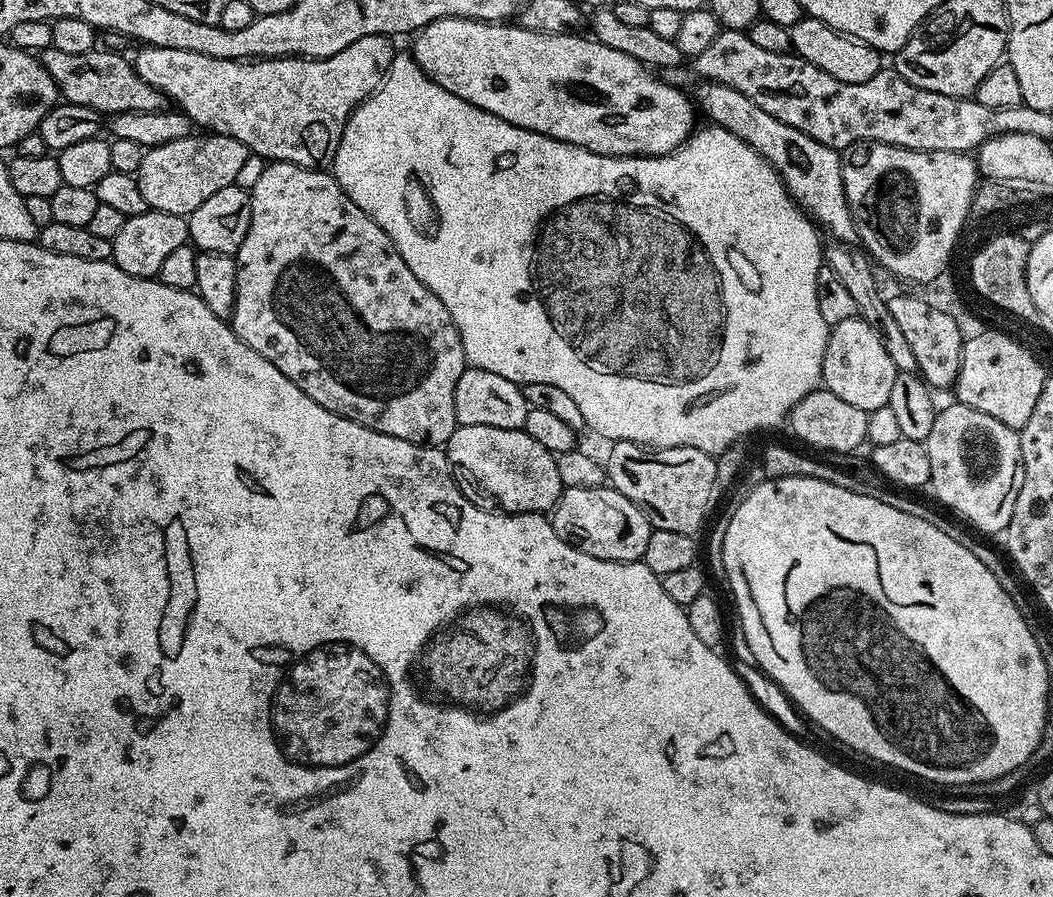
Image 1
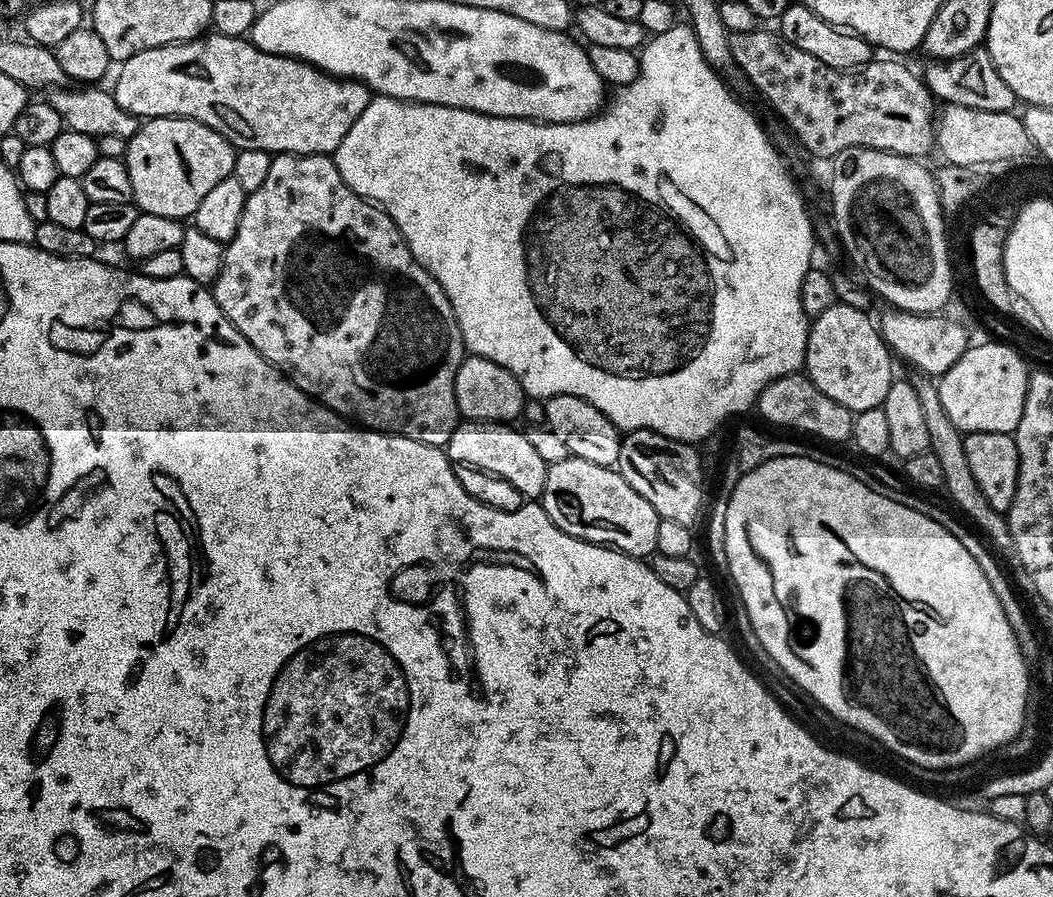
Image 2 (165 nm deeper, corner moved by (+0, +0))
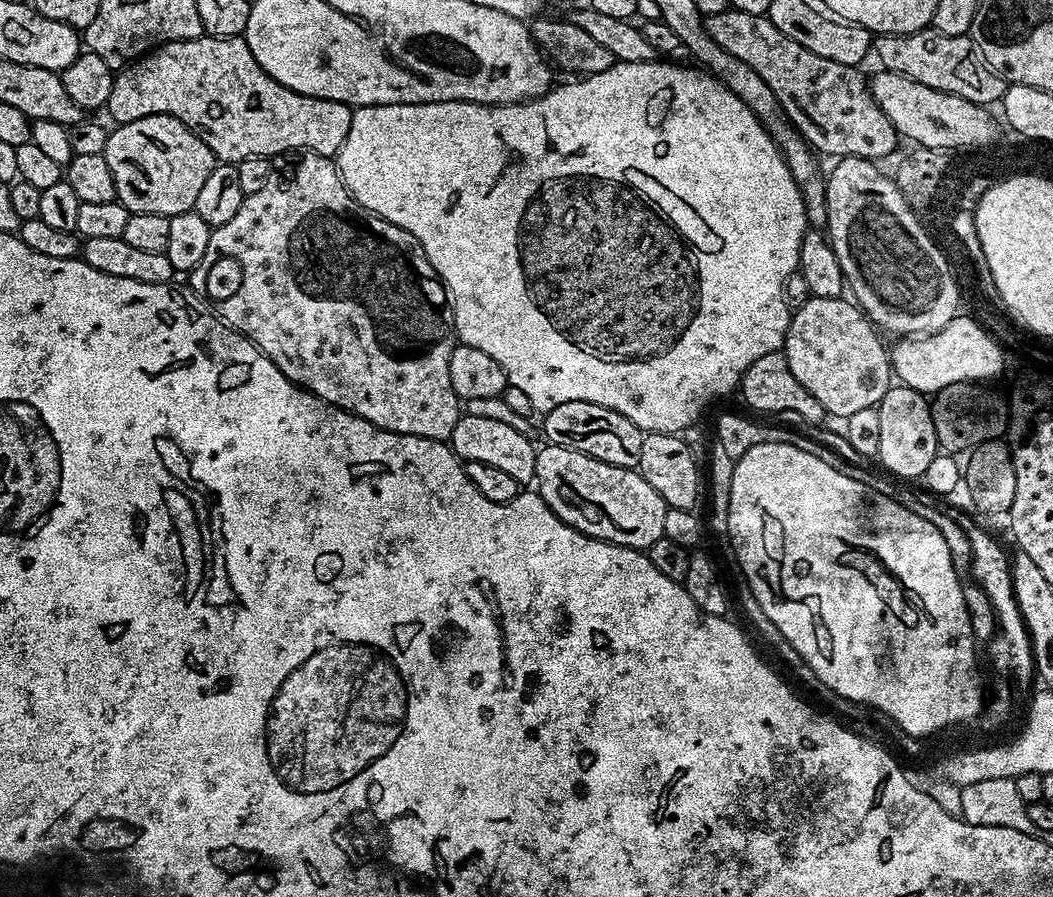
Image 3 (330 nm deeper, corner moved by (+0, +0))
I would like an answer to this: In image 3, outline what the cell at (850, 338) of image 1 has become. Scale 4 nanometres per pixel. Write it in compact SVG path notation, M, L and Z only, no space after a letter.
M812 296L801 308L791 313L783 353L790 370L818 402L822 402L829 417L843 418L858 410L877 407L880 399L893 387L894 375L889 360L889 349L884 346L881 333L875 324L848 298L818 298Z

